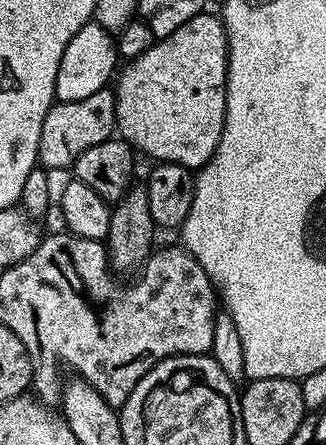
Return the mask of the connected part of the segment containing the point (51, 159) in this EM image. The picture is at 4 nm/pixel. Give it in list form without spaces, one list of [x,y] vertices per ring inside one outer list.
[[[111,89],[94,92],[94,96],[86,96],[86,100],[56,102],[50,112],[46,112],[46,120],[42,120],[39,165],[52,172],[62,169],[63,166],[71,167],[78,160],[78,156],[86,152],[86,148],[94,148],[94,144],[102,144],[116,133],[116,96]]]

